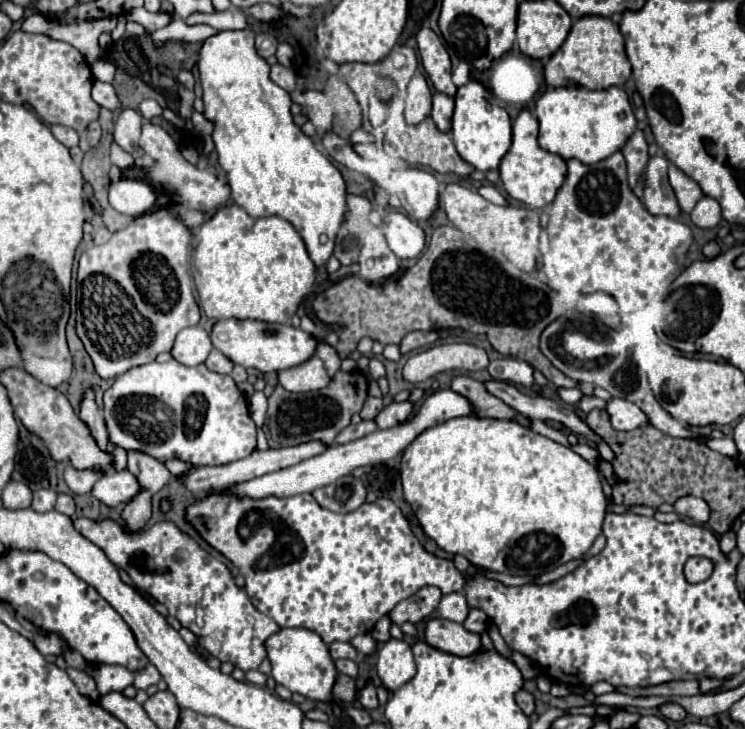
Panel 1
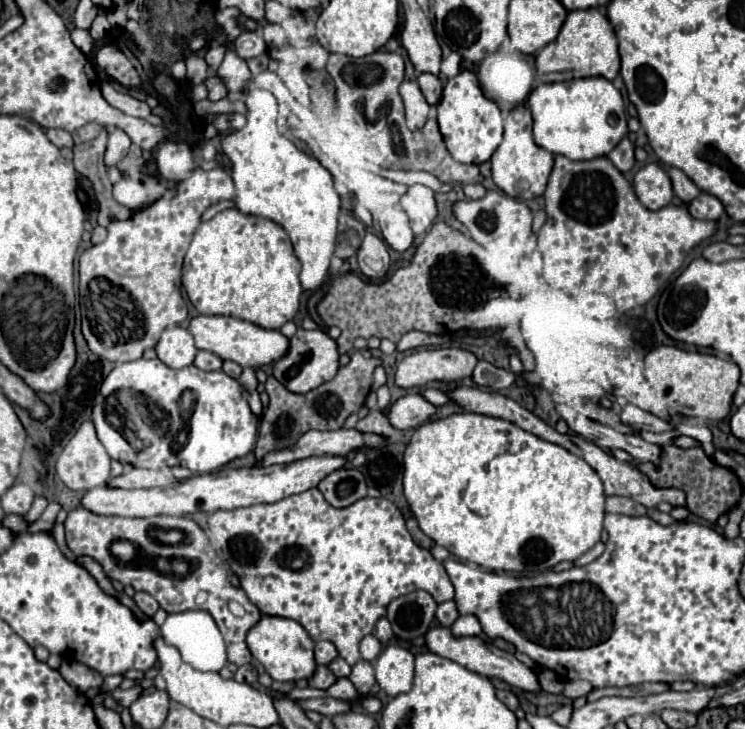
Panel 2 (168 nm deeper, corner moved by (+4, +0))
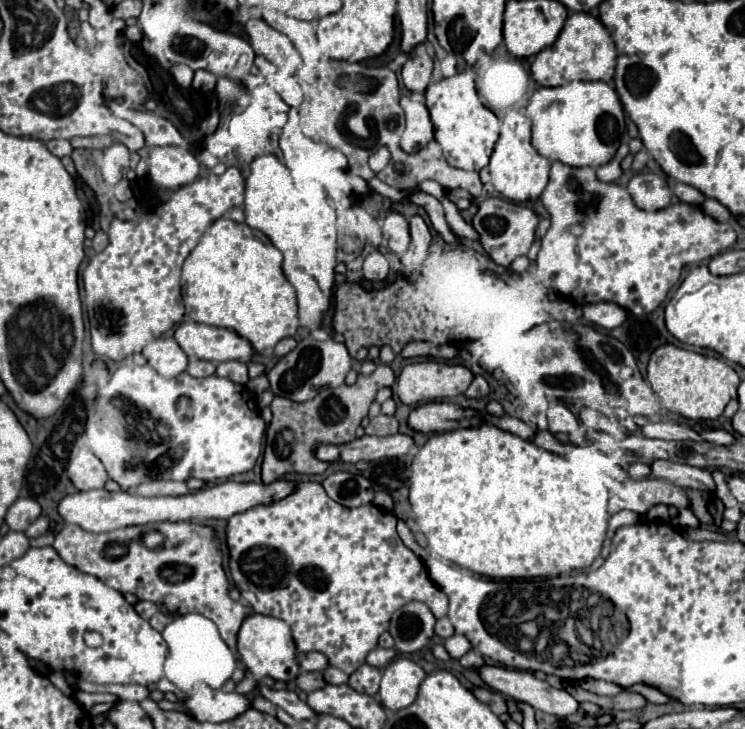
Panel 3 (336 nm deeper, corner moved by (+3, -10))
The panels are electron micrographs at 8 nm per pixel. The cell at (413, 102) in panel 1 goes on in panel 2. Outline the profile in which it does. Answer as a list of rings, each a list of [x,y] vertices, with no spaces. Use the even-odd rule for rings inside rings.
[[[405,80],[401,86],[399,86],[399,94],[403,98],[403,104],[405,104],[405,112],[407,112],[407,126],[409,130],[419,130],[425,126],[427,122],[427,116],[429,116],[429,104],[427,100],[423,98],[419,86],[413,82],[413,80]]]

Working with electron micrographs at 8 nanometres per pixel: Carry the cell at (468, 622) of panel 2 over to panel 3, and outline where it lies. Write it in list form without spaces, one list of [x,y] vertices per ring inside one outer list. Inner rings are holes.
[[[462,634],[450,636],[450,638],[444,642],[444,646],[446,646],[446,650],[450,652],[452,658],[462,658],[464,654],[468,654],[468,652],[472,650],[472,642],[470,642],[466,636],[462,636]]]

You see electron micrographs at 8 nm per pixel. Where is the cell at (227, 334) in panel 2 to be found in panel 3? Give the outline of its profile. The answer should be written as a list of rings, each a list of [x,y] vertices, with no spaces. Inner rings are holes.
[[[182,322],[174,332],[174,340],[190,358],[210,360],[216,364],[228,360],[248,364],[254,356],[252,344],[228,328]]]

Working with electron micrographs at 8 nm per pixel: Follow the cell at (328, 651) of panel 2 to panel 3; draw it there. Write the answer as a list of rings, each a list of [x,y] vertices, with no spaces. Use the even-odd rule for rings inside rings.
[[[300,652],[298,664],[304,672],[324,672],[328,668],[328,658],[322,652]]]

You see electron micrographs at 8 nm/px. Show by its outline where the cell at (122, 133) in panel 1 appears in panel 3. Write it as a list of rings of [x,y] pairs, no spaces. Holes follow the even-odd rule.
[[[112,144],[104,150],[104,162],[102,162],[102,178],[106,184],[114,186],[128,168],[130,150],[124,144]]]

